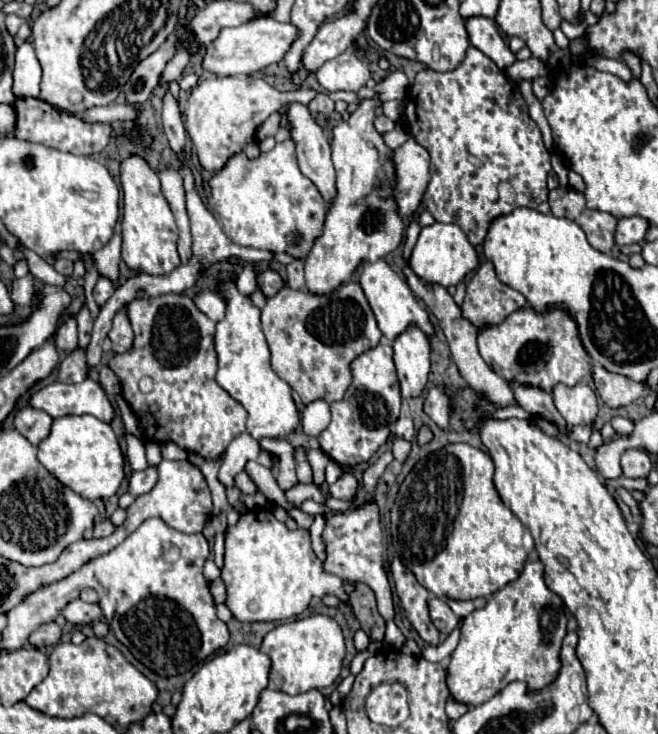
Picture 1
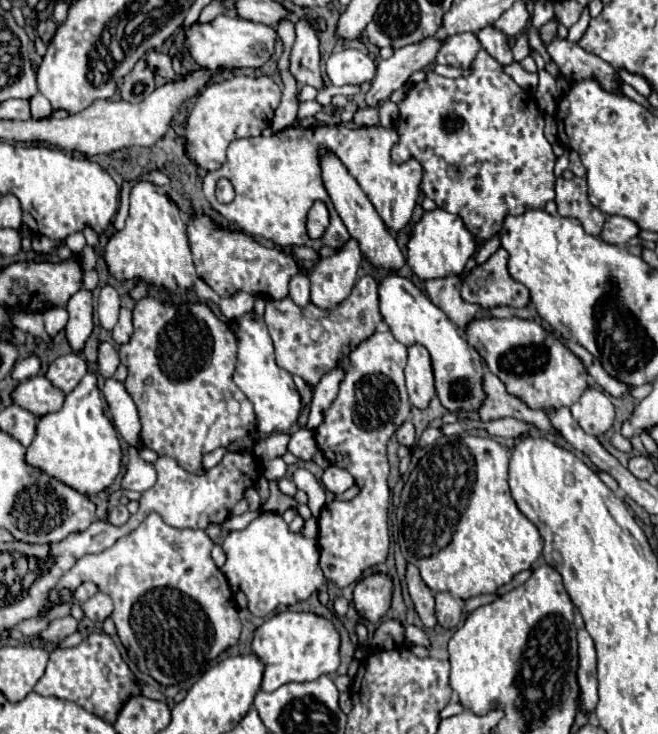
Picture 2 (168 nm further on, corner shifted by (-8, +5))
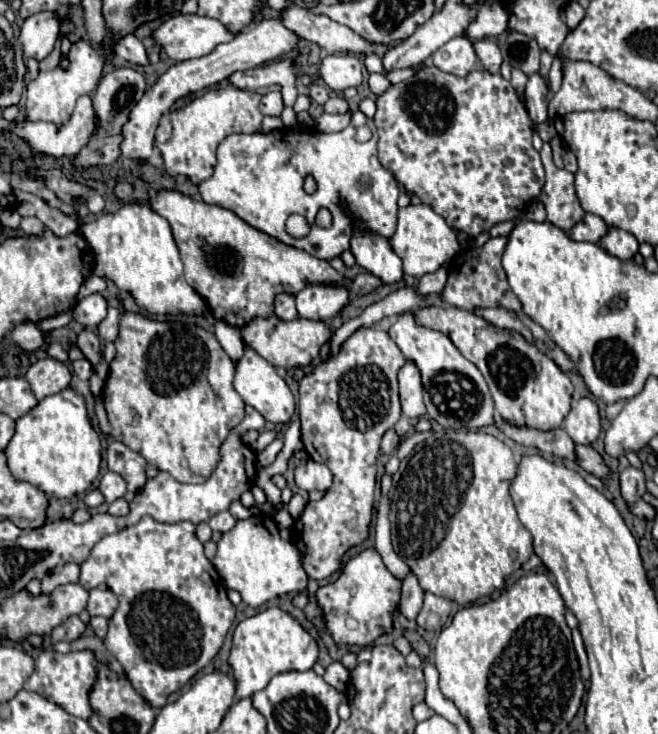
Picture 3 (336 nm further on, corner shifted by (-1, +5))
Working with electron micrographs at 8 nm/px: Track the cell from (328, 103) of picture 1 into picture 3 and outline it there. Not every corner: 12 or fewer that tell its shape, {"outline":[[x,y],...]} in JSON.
{"outline":[[332,96],[324,110],[342,114],[348,110],[348,102],[342,96]]}

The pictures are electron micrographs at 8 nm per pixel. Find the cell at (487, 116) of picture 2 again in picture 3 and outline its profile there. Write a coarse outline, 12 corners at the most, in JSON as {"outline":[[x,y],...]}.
{"outline":[[500,74],[378,96],[378,158],[474,238],[544,188]]}

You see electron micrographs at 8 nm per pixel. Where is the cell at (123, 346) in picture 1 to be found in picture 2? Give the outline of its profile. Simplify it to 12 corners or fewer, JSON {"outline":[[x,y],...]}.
{"outline":[[121,308],[111,330],[115,344],[125,344],[133,334],[131,310]]}

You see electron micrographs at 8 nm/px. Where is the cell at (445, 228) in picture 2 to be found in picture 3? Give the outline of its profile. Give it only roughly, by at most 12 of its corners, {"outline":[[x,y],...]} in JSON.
{"outline":[[428,204],[398,212],[390,244],[416,278],[462,250]]}

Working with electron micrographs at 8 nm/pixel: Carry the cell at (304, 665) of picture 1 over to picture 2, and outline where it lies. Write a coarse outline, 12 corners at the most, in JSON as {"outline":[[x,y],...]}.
{"outline":[[313,612],[255,630],[261,690],[339,668],[339,634]]}

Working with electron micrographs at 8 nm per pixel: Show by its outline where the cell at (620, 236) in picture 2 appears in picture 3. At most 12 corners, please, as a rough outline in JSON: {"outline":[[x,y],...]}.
{"outline":[[586,214],[568,234],[572,240],[600,242],[610,226]]}

